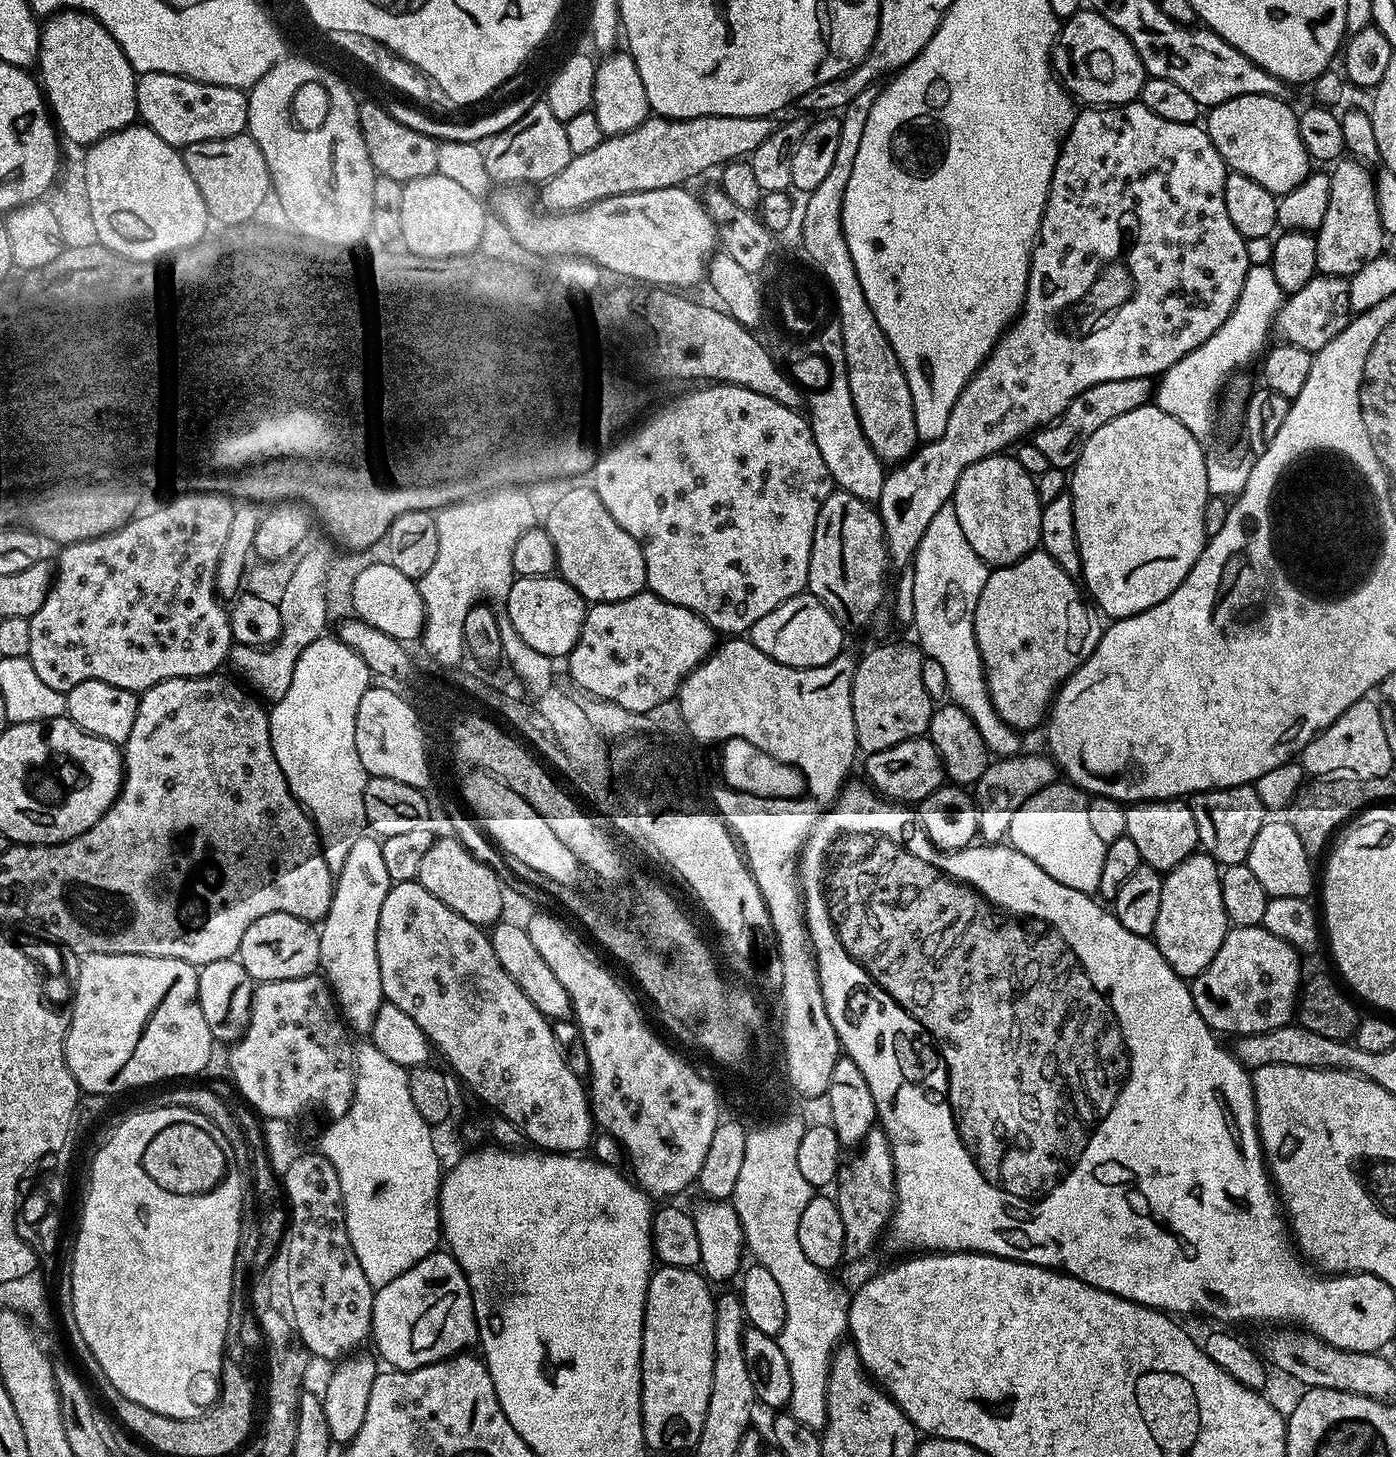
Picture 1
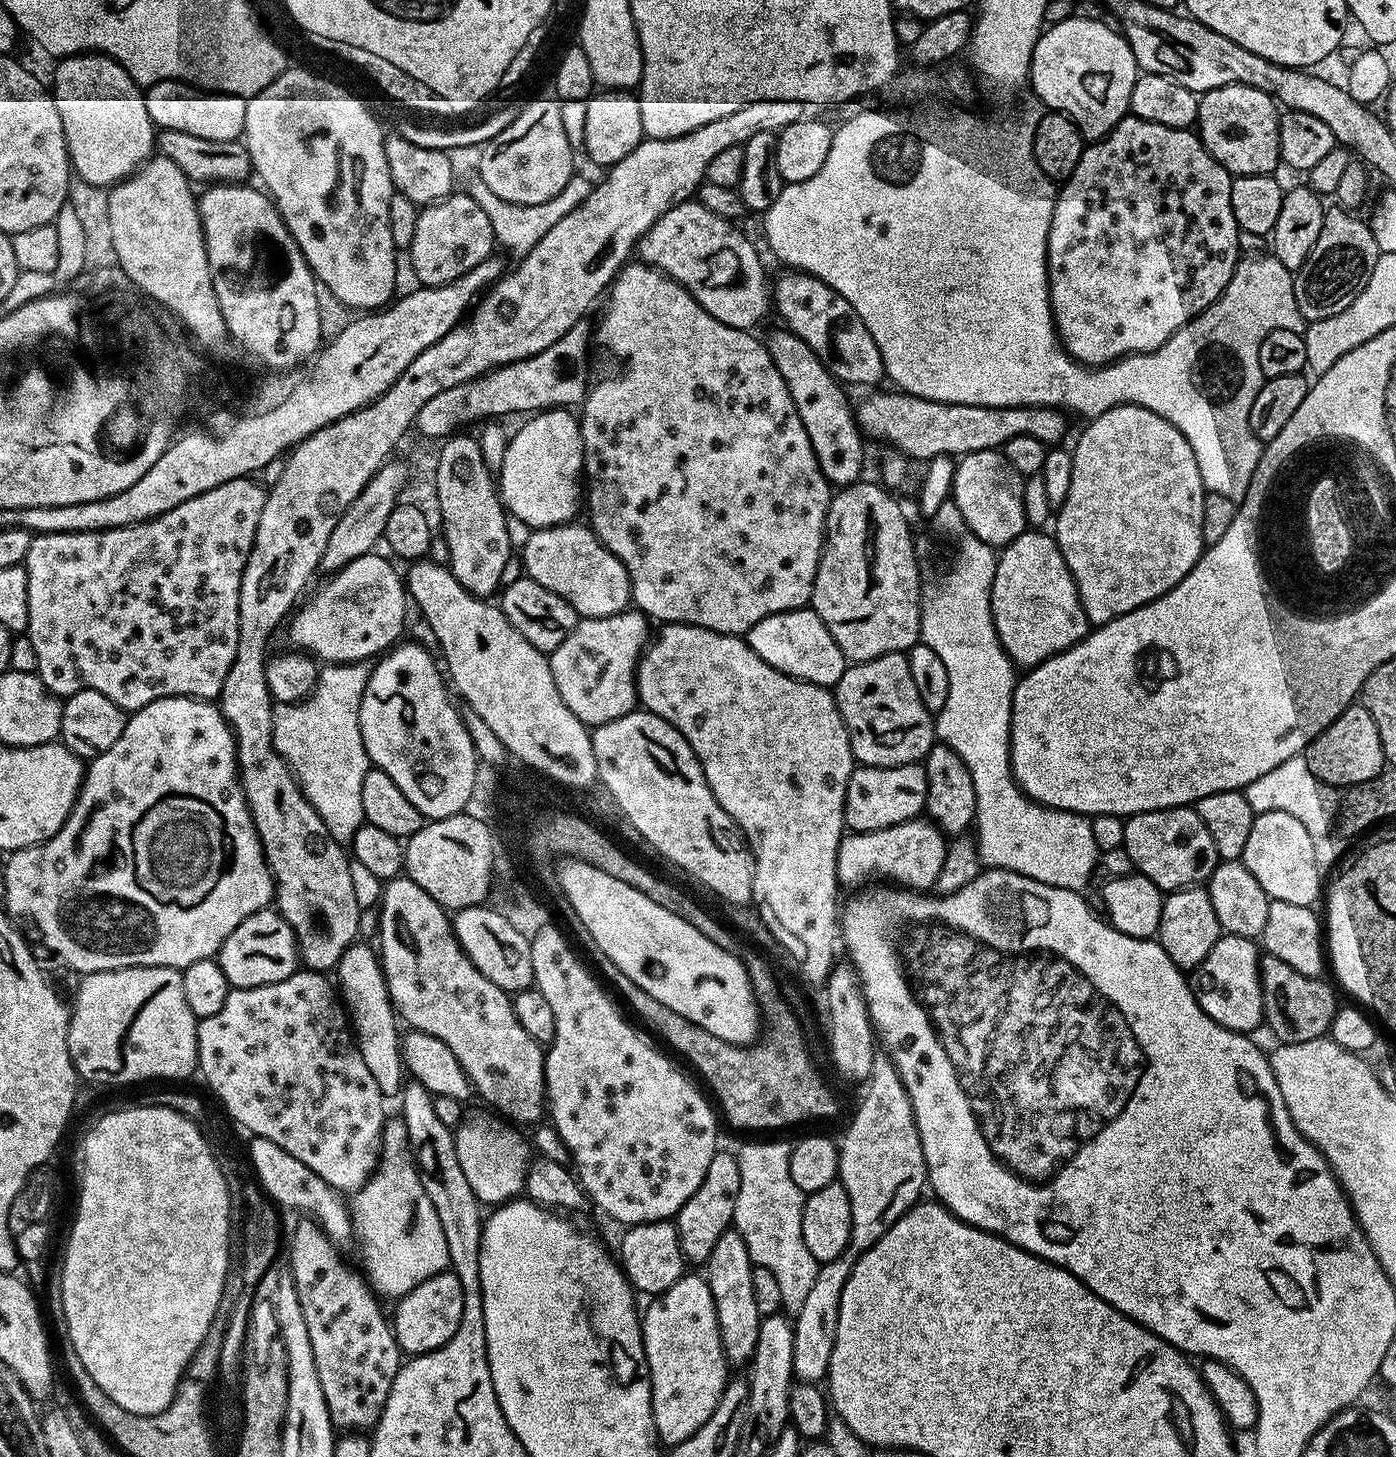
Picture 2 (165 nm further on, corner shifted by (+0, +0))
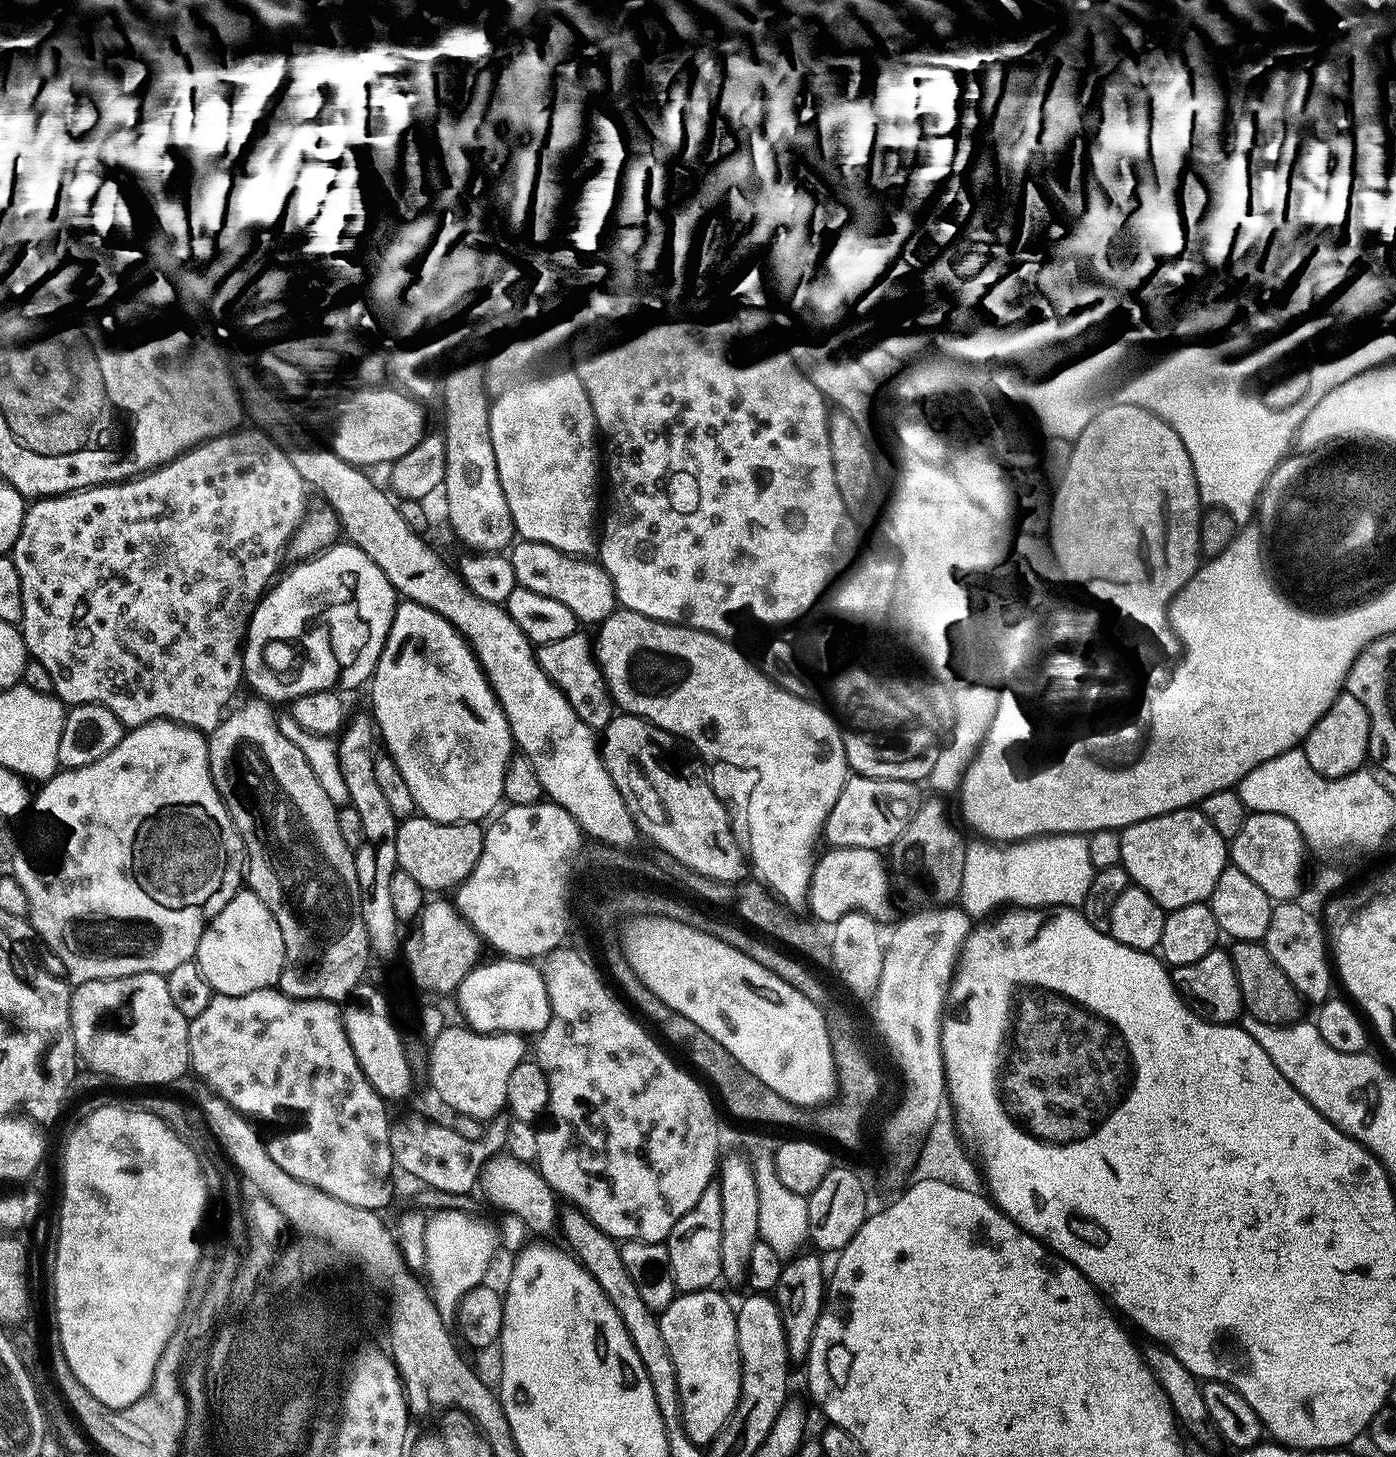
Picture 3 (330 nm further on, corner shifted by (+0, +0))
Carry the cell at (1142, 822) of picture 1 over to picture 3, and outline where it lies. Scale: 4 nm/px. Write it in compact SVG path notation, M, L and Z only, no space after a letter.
M1195 807L1134 822L1120 832L1120 841L1120 863L1127 870L1129 881L1146 890L1146 894L1168 912L1211 901L1218 874L1230 864L1229 841L1224 840L1222 834L1210 826L1204 813Z

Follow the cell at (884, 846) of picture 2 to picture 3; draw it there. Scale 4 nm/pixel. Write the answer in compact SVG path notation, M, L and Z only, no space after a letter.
M829 847L827 849L828 853L821 855L816 862L816 869L812 872L812 882L810 884L810 890L808 891L808 902L807 907L809 909L812 908L812 912L817 916L815 919L819 921L821 925L828 924L827 926L834 926L837 922L842 919L846 914L850 914L851 912L865 912L868 916L873 916L877 922L885 922L884 920L888 920L892 916L892 888L894 892L894 880L890 875L889 865L886 863L885 857L884 860L879 851L874 848L833 848Z

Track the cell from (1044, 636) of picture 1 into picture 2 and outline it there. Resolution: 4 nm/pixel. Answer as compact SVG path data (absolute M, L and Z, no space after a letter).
M1026 530L1014 542L1005 544L996 561L994 586L992 587L992 617L998 638L1012 660L1013 665L1027 670L1050 657L1073 648L1080 643L1090 631L1090 625L1080 595L1076 589L1074 578L1066 566L1051 535L1044 530Z

